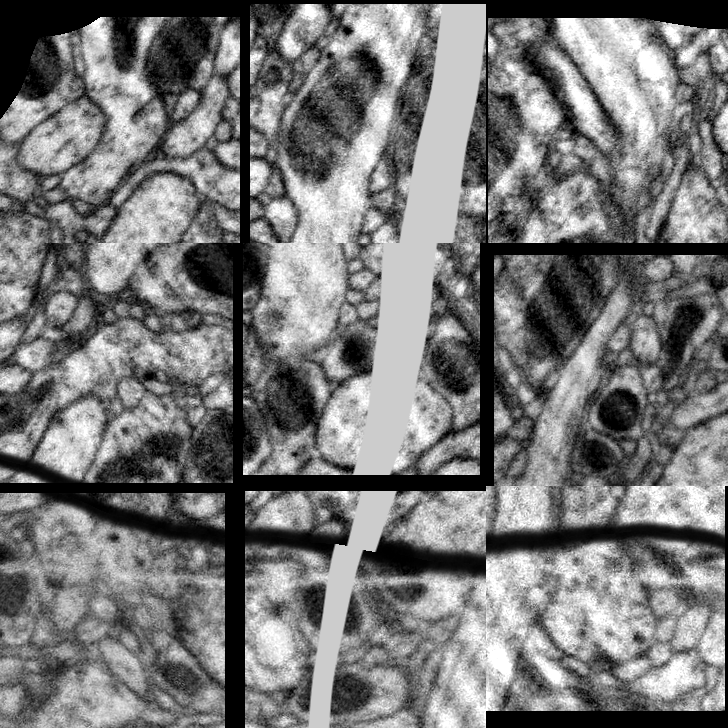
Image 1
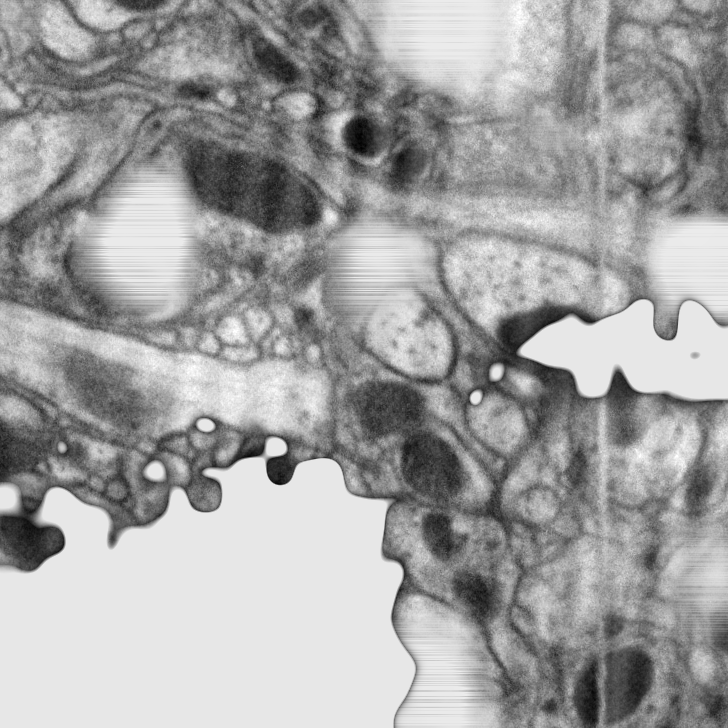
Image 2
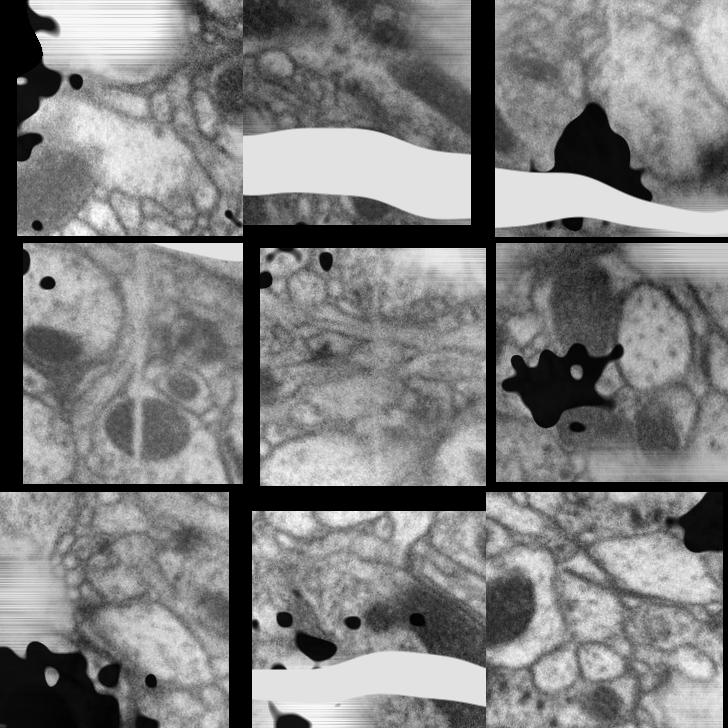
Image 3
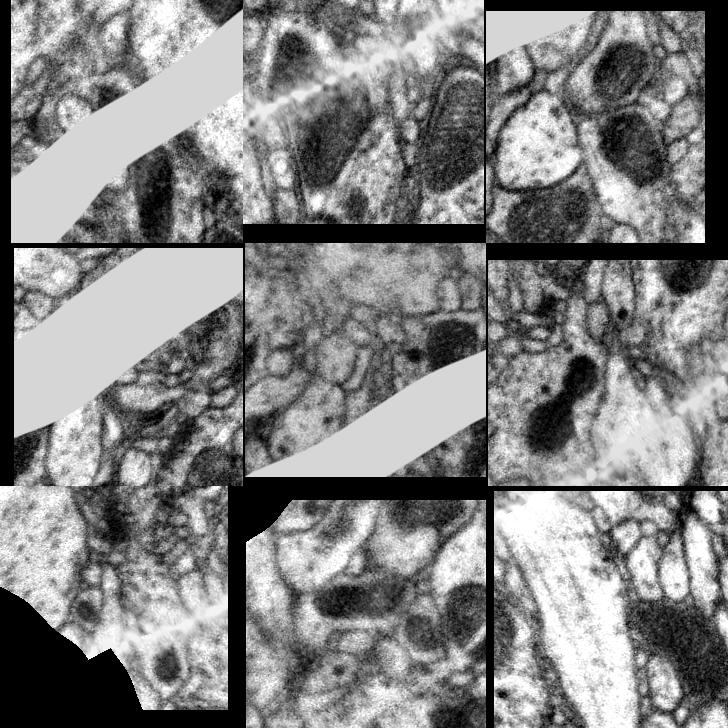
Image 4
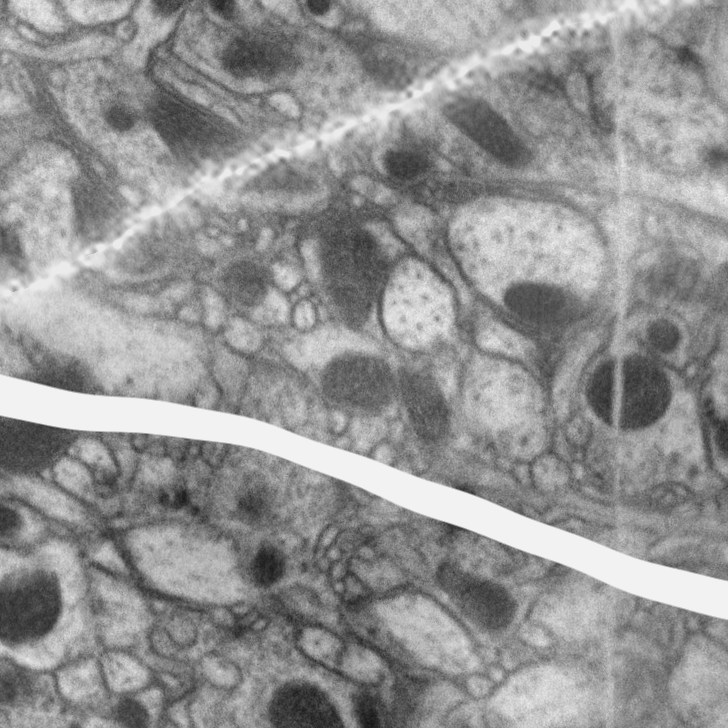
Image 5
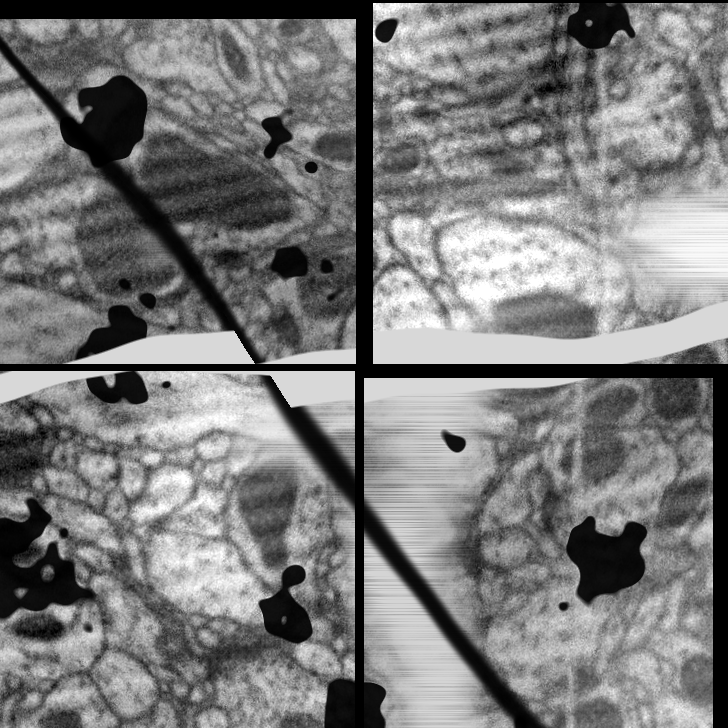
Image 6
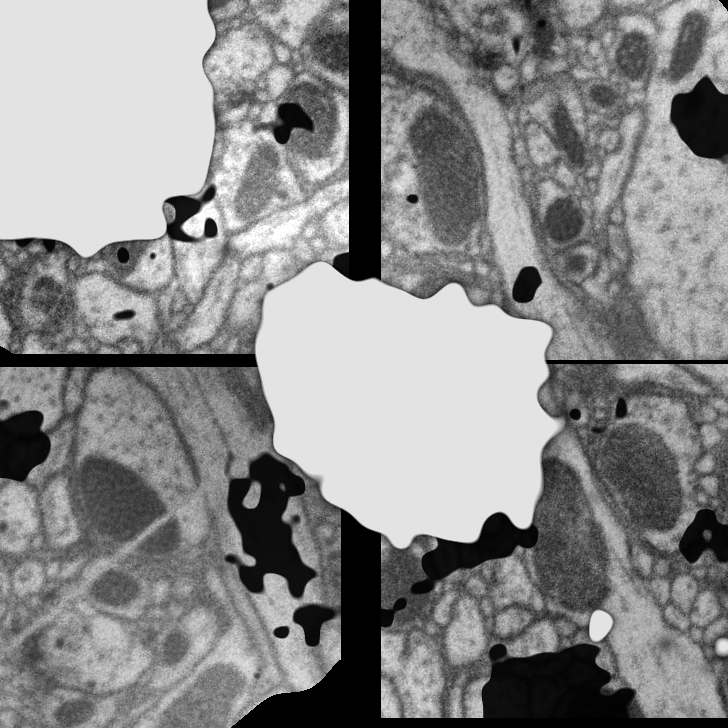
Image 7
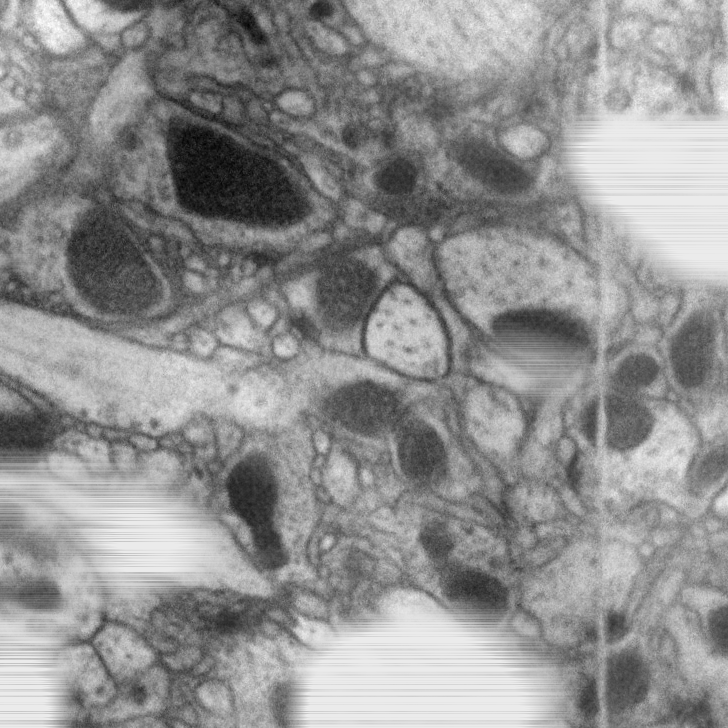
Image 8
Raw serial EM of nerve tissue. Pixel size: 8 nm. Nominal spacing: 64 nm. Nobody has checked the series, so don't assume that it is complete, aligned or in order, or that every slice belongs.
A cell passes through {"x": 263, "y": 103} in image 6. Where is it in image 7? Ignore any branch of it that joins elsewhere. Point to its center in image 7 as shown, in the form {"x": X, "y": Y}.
{"x": 543, "y": 152}

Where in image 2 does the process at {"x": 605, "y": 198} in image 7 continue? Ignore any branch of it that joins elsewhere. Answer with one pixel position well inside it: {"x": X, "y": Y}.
{"x": 358, "y": 43}

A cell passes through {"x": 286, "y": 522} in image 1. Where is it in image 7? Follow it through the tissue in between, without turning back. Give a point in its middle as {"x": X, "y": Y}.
{"x": 16, "y": 518}

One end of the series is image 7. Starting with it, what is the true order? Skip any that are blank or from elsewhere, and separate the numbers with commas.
7, 1, 2, 6, 8, 4, 5, 3

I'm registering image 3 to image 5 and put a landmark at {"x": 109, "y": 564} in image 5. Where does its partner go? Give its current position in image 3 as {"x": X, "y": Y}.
{"x": 583, "y": 570}

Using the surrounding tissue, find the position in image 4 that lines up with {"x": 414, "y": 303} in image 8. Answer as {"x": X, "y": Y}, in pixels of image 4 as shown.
{"x": 508, "y": 156}

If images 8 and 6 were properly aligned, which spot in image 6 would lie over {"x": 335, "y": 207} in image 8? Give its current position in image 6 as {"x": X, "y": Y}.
{"x": 313, "y": 207}

